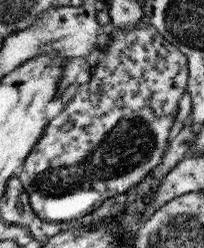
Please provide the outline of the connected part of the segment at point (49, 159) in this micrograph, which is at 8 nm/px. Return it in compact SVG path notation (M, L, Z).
M145 17L135 30L114 30L116 37L109 34L110 43L102 48L107 53L106 58L92 69L88 90L78 92L52 123L48 123L44 139L40 139L32 154L27 155L24 167L17 175L29 195L34 213L44 221L84 217L98 209L101 203L112 201L115 196L141 183L163 160L164 150L169 146L169 130L178 114L178 101L187 91L187 57L168 43Z

